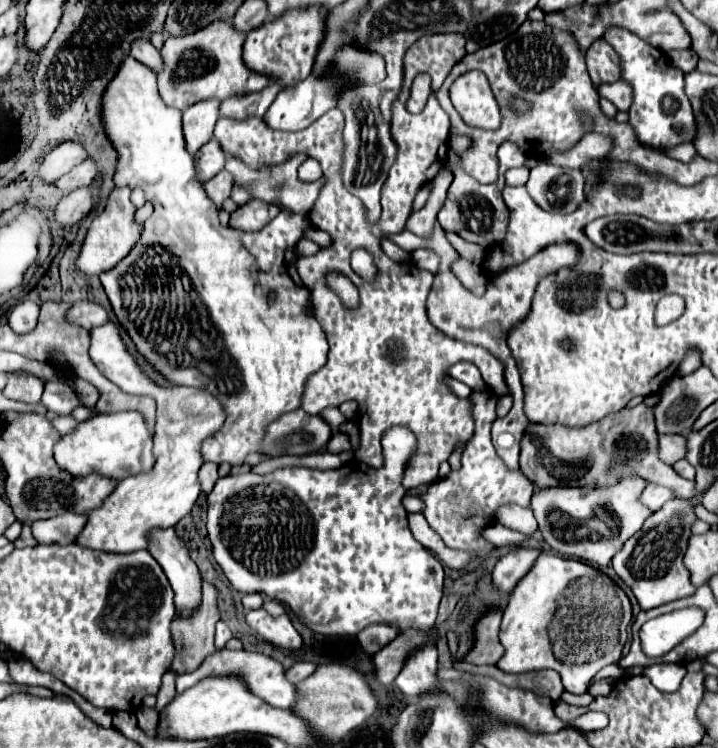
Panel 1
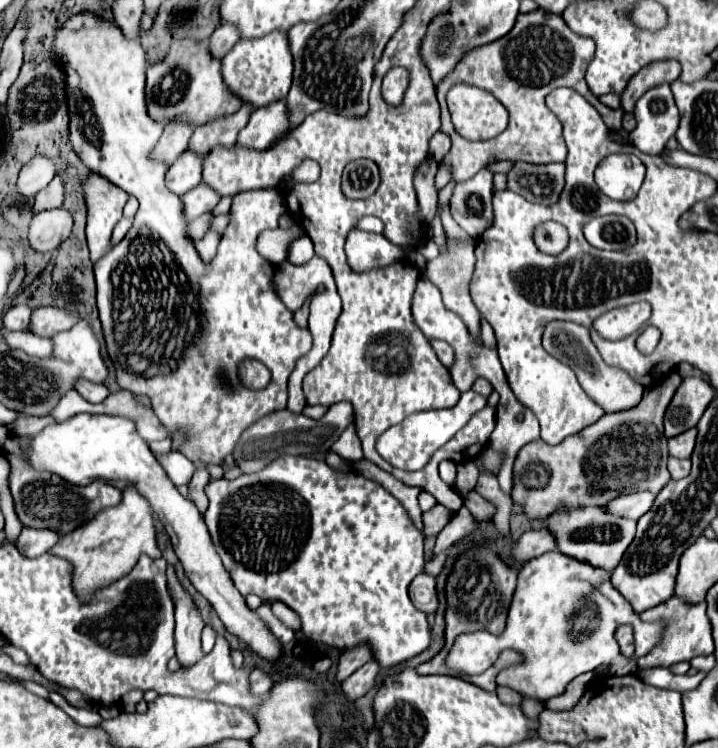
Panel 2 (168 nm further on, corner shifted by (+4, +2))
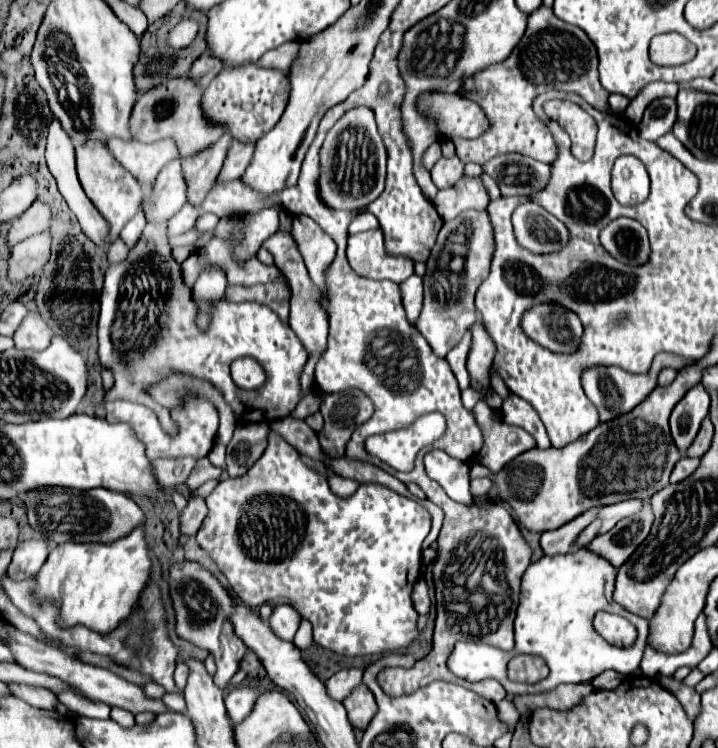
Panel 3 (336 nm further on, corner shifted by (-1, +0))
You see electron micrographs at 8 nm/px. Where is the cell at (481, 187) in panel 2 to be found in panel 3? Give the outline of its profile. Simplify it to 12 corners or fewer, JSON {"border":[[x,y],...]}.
{"border":[[461,177],[433,199],[449,221],[465,209],[485,209],[489,195],[479,177]]}

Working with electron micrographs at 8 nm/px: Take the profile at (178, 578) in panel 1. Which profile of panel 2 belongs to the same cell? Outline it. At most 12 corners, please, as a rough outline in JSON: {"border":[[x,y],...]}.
{"border":[[176,569],[166,577],[176,607],[176,657],[192,665],[204,657],[204,621]]}

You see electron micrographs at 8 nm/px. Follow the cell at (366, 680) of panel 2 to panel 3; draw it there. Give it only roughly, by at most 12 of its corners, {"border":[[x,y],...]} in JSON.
{"border":[[365,683],[343,701],[349,723],[367,729],[377,713]]}

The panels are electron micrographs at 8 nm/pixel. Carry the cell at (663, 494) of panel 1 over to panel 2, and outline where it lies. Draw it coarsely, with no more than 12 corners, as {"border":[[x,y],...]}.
{"border":[[636,491],[620,495],[608,509],[620,517],[640,519],[656,493]]}

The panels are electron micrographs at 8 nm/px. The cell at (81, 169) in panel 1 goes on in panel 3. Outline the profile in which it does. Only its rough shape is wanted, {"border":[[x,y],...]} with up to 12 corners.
{"border":[[33,203],[21,217],[13,219],[7,245],[45,231],[51,211]]}

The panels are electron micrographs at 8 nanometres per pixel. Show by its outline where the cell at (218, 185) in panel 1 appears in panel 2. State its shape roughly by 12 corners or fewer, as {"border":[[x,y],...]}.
{"border":[[206,183],[184,193],[188,219],[212,211],[220,195]]}

